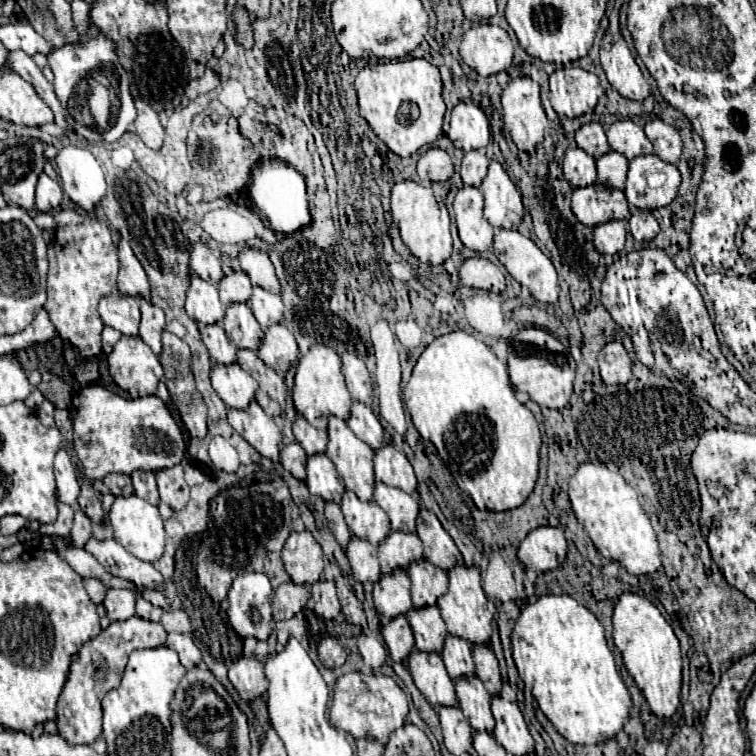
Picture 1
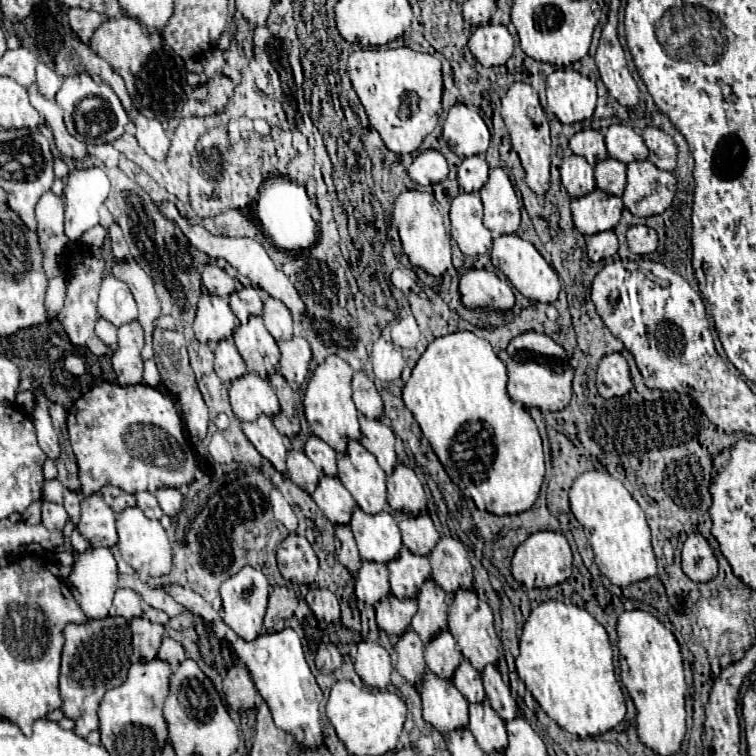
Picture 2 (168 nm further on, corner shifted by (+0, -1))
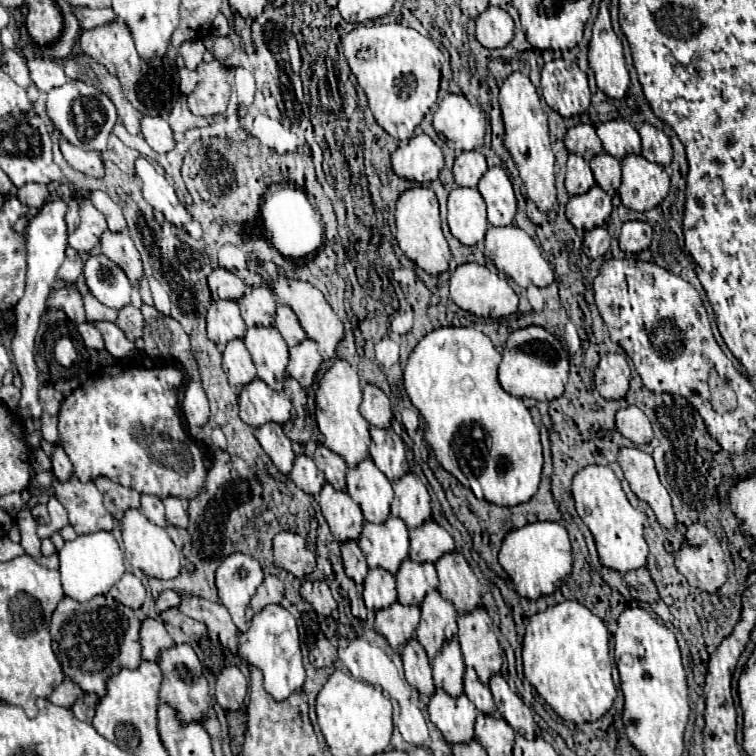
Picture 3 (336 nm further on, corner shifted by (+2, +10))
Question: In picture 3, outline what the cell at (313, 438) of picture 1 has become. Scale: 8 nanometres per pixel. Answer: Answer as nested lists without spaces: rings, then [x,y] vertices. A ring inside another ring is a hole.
[[[319,443],[313,459],[315,459],[317,469],[325,473],[325,479],[329,483],[333,483],[337,489],[345,489],[345,469],[347,469],[347,463],[345,463],[345,459],[341,455],[333,453],[329,447]]]

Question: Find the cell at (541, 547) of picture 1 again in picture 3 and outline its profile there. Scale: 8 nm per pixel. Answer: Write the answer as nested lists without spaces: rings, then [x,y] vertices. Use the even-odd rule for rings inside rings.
[[[539,521],[529,523],[521,529],[509,533],[499,551],[499,563],[509,573],[517,587],[517,593],[527,599],[537,599],[541,595],[553,593],[563,579],[571,573],[571,543],[565,527],[561,523]]]

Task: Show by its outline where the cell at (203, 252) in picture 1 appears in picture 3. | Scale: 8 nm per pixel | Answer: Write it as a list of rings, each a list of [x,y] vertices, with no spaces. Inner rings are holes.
[[[221,267],[213,269],[207,281],[213,297],[221,297],[221,299],[239,299],[247,291],[247,285],[235,273]]]

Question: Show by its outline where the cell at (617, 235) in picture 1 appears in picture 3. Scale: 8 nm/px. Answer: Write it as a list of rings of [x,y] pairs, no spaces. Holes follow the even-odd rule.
[[[595,227],[595,229],[585,233],[583,251],[585,251],[587,257],[597,259],[597,257],[605,255],[605,251],[609,249],[609,241],[611,241],[611,235],[607,233],[607,229],[605,227]]]

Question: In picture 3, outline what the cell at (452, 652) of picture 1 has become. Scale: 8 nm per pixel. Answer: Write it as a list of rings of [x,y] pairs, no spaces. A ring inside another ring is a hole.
[[[467,667],[465,669],[465,677],[463,677],[463,685],[465,685],[465,695],[477,705],[479,711],[483,713],[493,713],[495,705],[493,705],[493,695],[489,685],[481,683],[475,669]]]

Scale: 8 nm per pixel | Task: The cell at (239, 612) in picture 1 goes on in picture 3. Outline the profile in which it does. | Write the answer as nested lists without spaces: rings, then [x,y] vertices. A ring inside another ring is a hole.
[[[243,553],[229,555],[217,569],[219,601],[227,607],[239,631],[247,631],[249,627],[245,609],[261,583],[263,571],[259,567],[259,561]]]

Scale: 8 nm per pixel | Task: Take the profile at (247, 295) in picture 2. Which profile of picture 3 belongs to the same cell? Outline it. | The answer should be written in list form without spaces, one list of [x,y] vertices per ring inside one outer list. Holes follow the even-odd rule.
[[[253,287],[251,293],[243,295],[237,303],[247,325],[273,325],[277,301],[273,297],[271,287]]]

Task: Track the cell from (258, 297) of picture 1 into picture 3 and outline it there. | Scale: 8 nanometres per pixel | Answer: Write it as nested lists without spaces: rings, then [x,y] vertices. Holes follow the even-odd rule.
[[[277,305],[277,315],[275,315],[275,329],[281,333],[285,343],[289,347],[301,343],[305,339],[305,331],[301,329],[297,315],[289,309],[289,305]]]

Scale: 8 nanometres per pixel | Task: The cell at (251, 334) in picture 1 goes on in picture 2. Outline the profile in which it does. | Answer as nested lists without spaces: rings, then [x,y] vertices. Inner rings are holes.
[[[251,316],[247,324],[237,326],[233,338],[249,372],[267,380],[275,372],[281,352],[277,342],[267,332],[263,320],[259,316]]]

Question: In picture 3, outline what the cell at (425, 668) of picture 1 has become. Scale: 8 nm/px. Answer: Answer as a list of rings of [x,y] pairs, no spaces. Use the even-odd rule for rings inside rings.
[[[437,687],[429,699],[427,713],[447,743],[453,745],[473,739],[473,717],[477,715],[477,709],[465,693],[451,697],[441,687]]]

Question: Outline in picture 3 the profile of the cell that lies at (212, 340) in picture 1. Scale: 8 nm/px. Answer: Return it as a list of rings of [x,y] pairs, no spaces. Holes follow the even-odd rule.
[[[233,339],[225,345],[223,371],[227,373],[229,385],[237,387],[237,389],[247,385],[253,377],[257,377],[257,373],[253,369],[253,361],[249,357],[249,351],[245,349],[241,339]]]

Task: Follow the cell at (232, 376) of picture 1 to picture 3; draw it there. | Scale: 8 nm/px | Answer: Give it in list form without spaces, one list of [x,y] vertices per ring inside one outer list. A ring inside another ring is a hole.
[[[257,377],[239,393],[239,415],[251,427],[263,425],[265,421],[283,425],[291,419],[291,401],[283,393],[269,389],[269,385]]]

